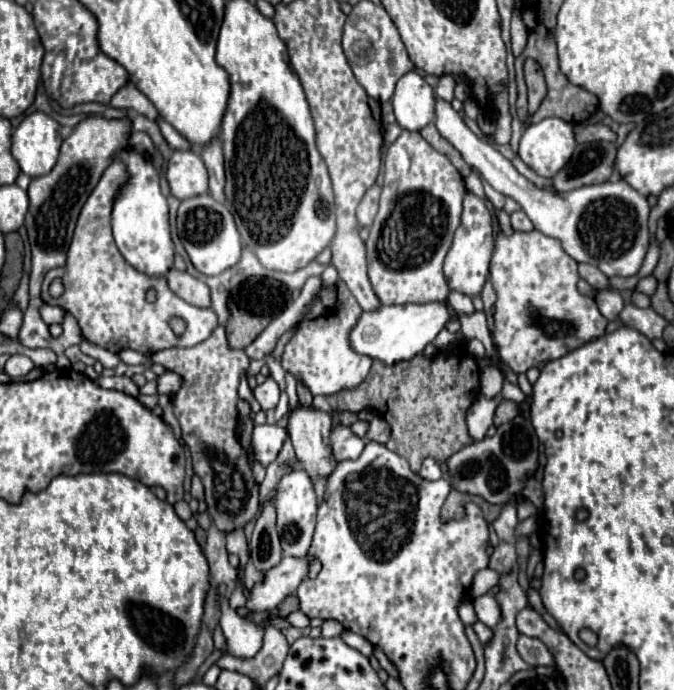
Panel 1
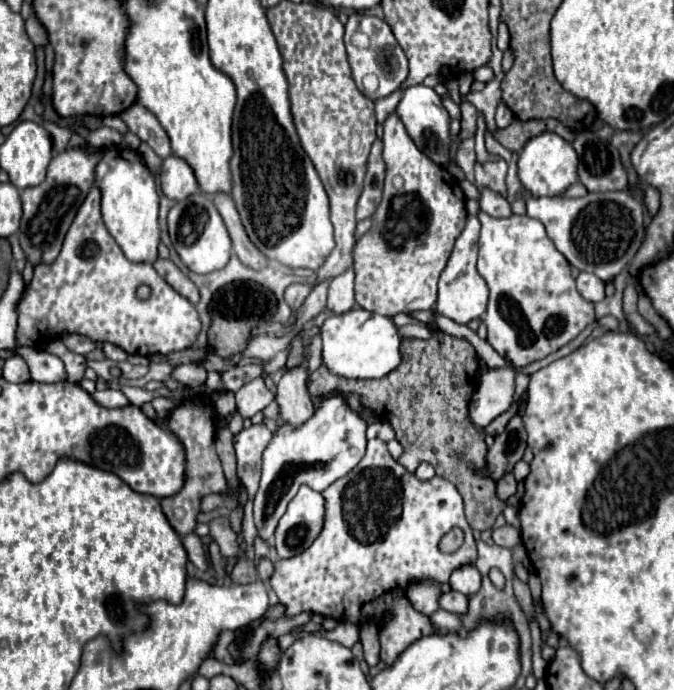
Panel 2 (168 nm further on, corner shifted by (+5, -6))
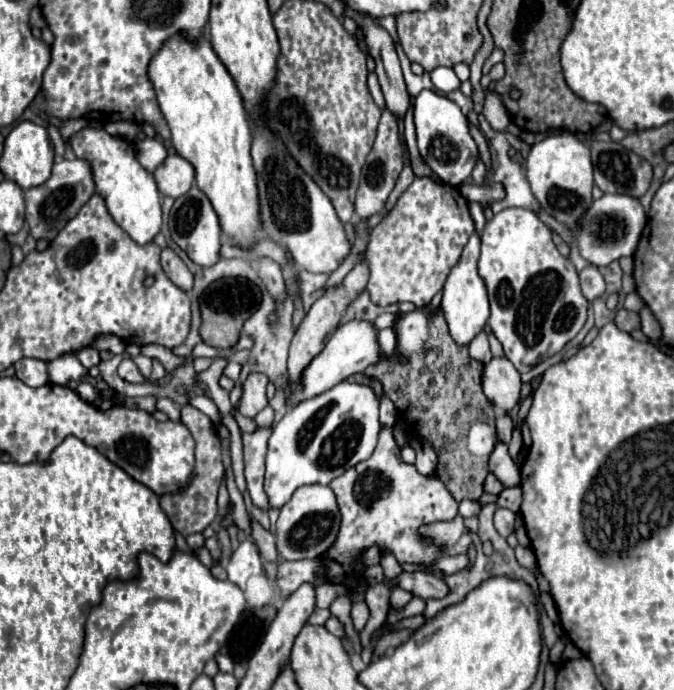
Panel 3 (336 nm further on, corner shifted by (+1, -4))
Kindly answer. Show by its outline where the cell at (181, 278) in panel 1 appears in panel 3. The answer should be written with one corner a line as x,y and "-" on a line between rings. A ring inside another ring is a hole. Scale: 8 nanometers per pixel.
166,247
166,249
162,251
160,263
162,263
164,273
168,275
168,279
170,279
174,285
178,285
182,291
190,291
190,289
192,289
194,277
192,277
192,273
188,271
188,267
184,265
184,261
182,261
172,249

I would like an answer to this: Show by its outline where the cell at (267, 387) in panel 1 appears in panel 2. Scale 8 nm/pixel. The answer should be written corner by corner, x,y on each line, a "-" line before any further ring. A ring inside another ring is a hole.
262,377
250,379
236,391
238,413
242,419
250,419
258,411
264,411
274,401
274,393
264,385

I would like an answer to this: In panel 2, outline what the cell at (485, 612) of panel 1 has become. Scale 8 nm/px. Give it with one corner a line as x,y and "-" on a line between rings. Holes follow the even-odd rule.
448,591
448,593
442,593
438,597
438,605
440,605
440,609
446,609
450,613
464,613
466,607
468,607
468,601
462,593

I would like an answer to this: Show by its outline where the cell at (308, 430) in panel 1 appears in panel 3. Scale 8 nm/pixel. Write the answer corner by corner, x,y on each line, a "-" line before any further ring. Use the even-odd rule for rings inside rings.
362,261
360,265
356,265
356,267
346,275
346,279
344,279
338,287
326,291
326,295
320,297
320,299
312,305
312,309
306,313
306,317
304,317
302,325
298,327
298,331
296,331
294,339
292,339
292,345
290,345
290,357
288,357
290,383
298,383
300,377
302,377
302,373
304,373
304,369
310,365
310,361
324,349
328,337
330,337
330,335
334,333
334,329
338,327
338,321
340,321
340,317
344,315
348,303
364,291
366,281
368,281
368,267
366,267
366,261

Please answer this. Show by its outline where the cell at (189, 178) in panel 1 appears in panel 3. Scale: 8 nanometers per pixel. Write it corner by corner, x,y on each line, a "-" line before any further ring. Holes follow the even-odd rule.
170,153
166,161
154,171
154,179
158,183
158,189
162,195
180,197
188,193
188,189
194,183
194,167
180,155

